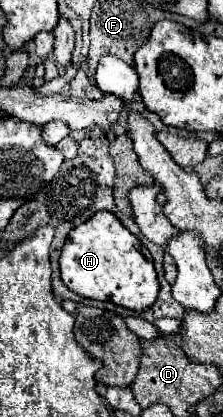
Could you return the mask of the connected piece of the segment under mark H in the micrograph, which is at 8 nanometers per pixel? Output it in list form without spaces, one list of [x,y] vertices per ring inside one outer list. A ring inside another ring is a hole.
[[[109,211],[95,213],[69,233],[69,239],[61,249],[59,265],[63,283],[87,299],[111,301],[139,313],[149,309],[159,295],[159,281],[151,255]]]

